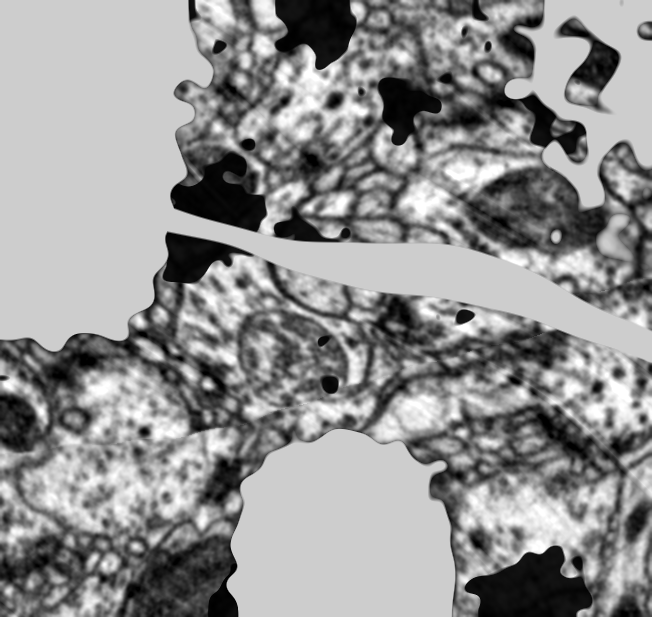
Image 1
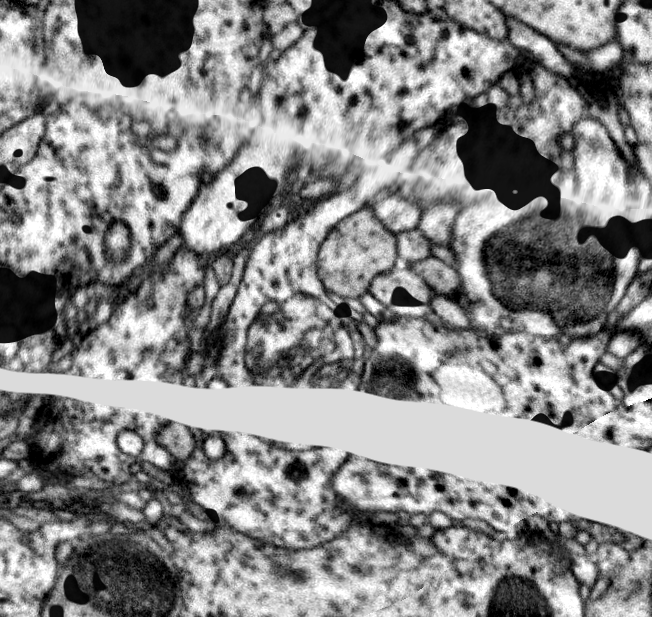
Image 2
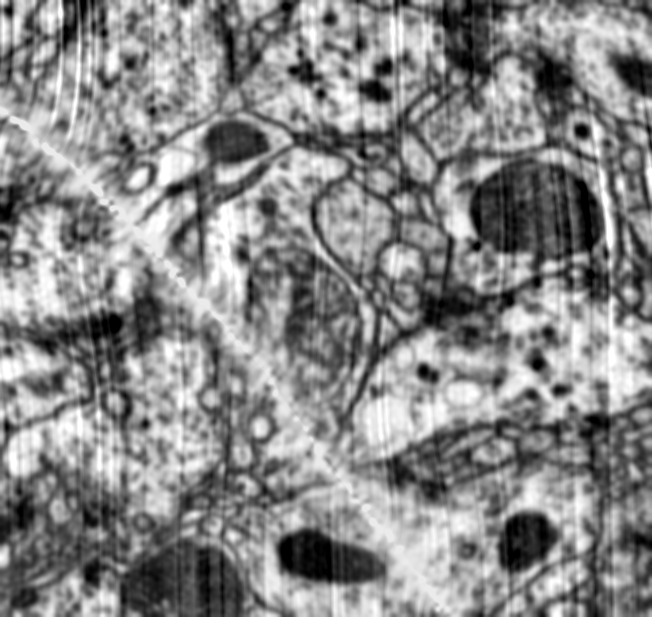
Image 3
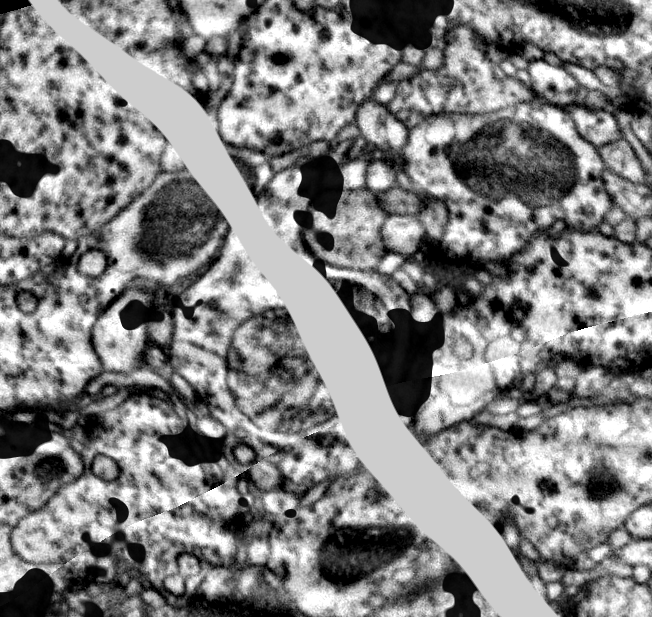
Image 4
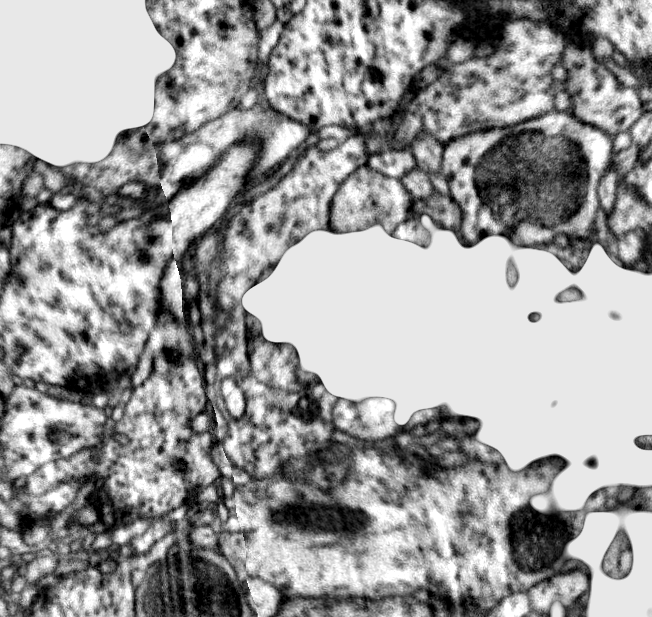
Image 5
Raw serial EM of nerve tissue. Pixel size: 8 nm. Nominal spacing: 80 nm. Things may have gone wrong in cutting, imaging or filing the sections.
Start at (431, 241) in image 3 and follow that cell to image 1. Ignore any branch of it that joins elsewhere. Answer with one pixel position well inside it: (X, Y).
(382, 232)

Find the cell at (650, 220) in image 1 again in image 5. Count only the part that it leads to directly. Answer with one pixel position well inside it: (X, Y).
(630, 213)

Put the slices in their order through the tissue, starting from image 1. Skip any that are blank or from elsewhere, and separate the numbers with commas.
1, 4, 3, 5, 2

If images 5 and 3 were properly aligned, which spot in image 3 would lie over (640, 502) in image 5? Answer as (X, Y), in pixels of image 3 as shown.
(638, 497)

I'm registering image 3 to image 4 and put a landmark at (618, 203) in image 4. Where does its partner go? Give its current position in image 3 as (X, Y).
(631, 267)

